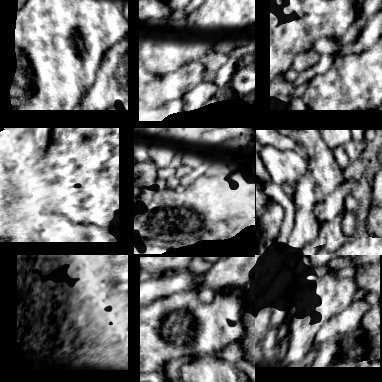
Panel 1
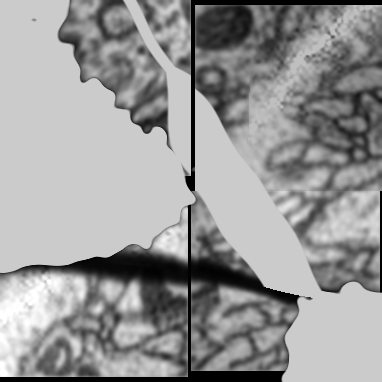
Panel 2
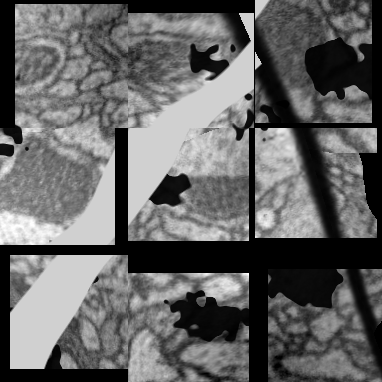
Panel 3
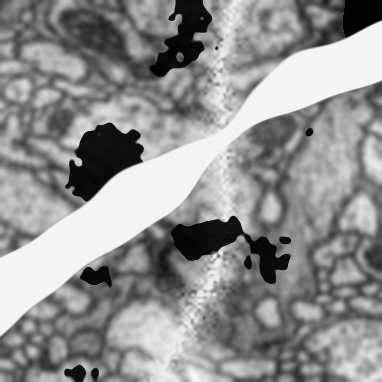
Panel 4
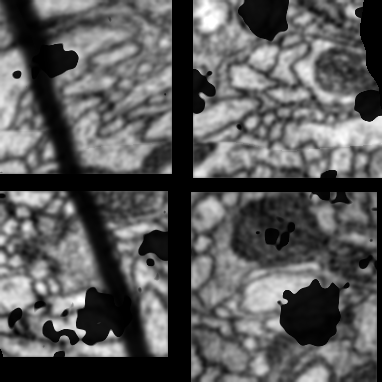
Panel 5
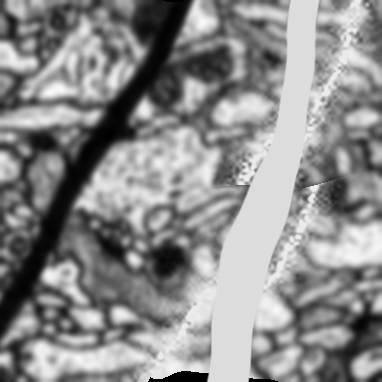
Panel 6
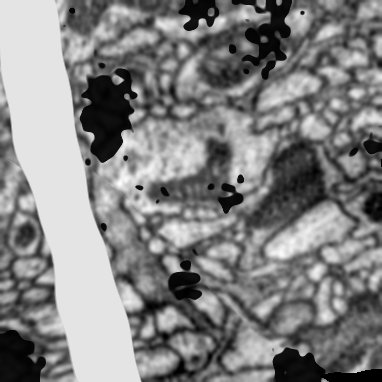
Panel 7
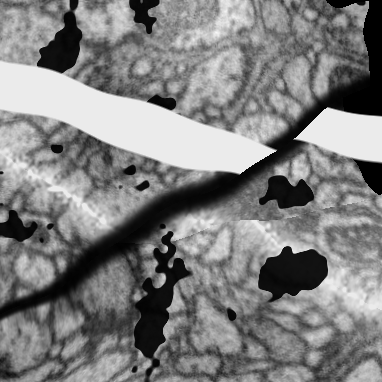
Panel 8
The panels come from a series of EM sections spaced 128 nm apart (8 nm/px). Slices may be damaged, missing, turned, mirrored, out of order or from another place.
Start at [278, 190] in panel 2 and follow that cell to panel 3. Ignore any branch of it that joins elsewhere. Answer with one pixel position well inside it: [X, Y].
[213, 165]

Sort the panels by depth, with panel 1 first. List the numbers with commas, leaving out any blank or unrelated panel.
1, 2, 4, 6, 7, 3, 8, 5

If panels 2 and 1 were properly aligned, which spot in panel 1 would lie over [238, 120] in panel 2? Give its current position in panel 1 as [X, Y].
[330, 69]

